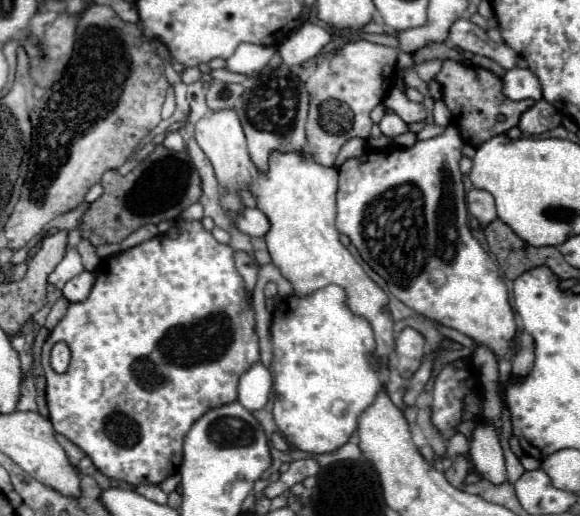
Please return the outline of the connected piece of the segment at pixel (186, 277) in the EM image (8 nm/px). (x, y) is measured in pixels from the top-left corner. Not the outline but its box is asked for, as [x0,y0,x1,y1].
[41,220,259,486]

